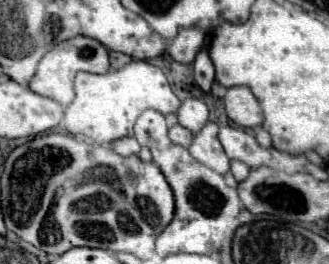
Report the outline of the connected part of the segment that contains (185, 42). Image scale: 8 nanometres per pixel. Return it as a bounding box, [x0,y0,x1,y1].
[168,26,204,64]

